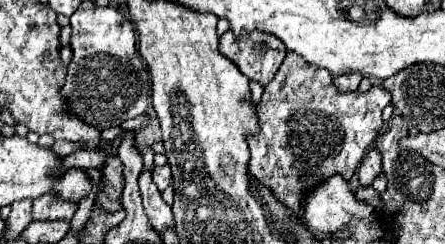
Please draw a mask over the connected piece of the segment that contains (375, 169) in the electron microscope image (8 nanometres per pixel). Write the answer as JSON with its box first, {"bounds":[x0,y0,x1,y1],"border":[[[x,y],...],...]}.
{"bounds":[359,148,381,186],"border":[[[371,148],[367,152],[367,156],[363,158],[361,166],[359,166],[359,184],[361,186],[371,186],[373,180],[381,174],[381,158],[377,148]]]}

